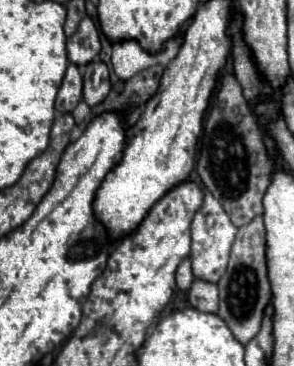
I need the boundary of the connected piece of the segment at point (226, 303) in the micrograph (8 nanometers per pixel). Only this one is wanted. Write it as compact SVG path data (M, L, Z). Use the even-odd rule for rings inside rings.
M258 215L254 221L238 229L236 241L232 245L228 269L218 281L220 289L220 311L218 315L230 325L234 337L246 345L260 329L264 309L272 299L270 281L268 281L268 269L266 269L266 229L264 219Z

